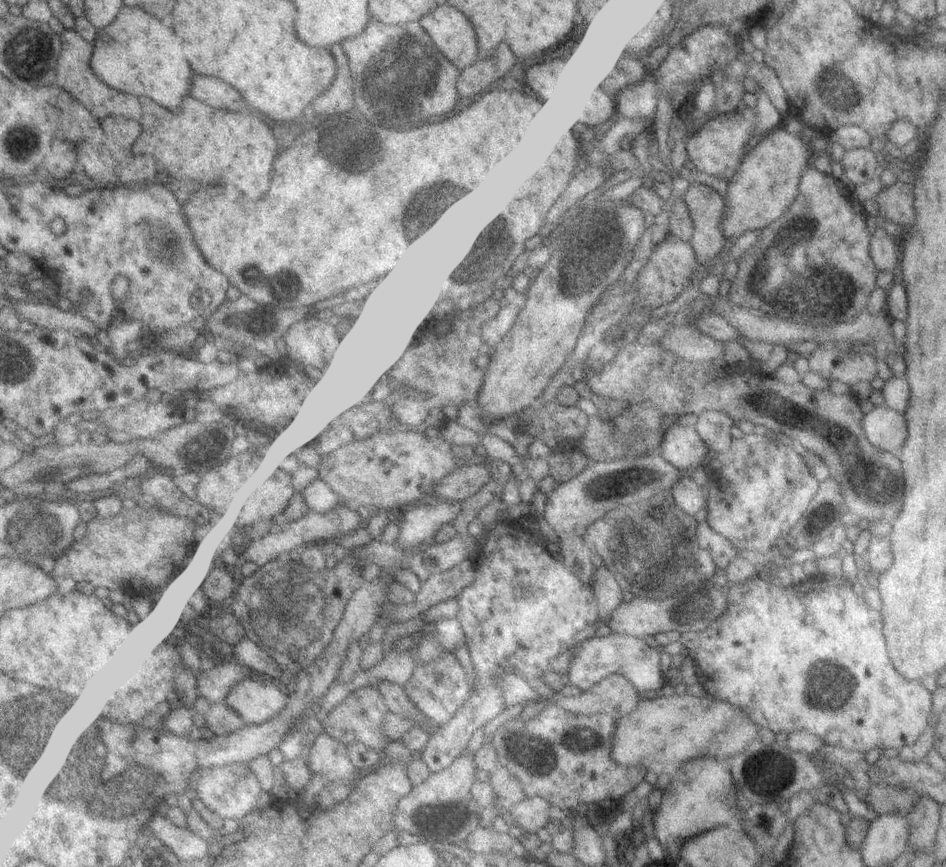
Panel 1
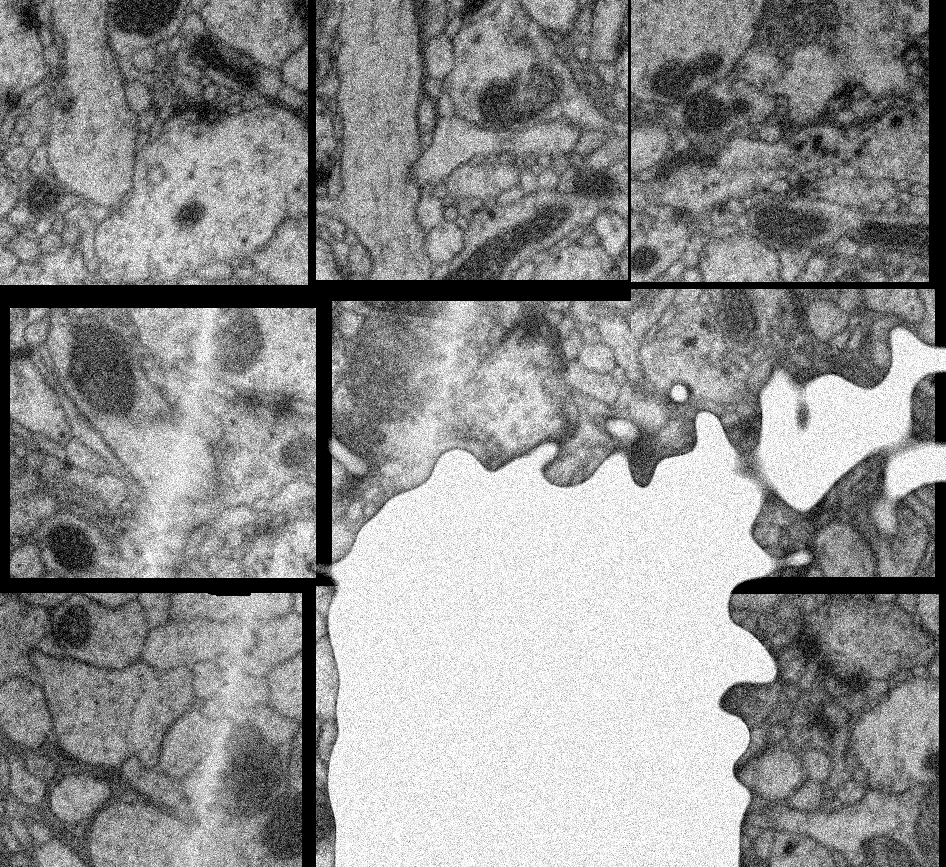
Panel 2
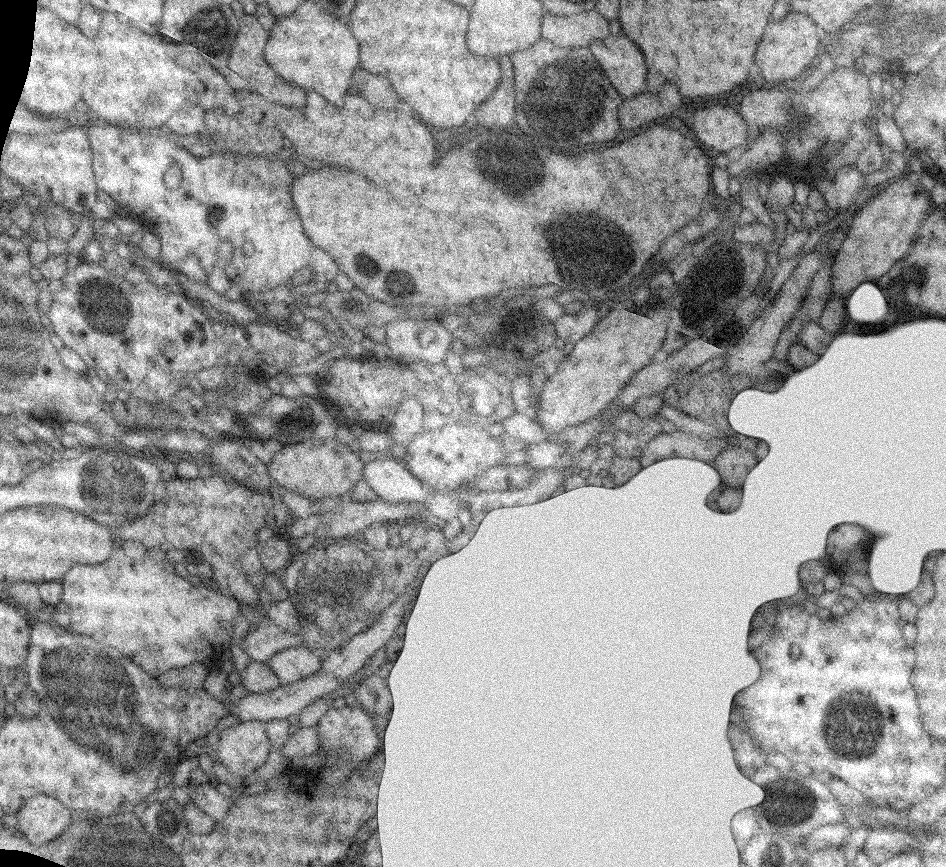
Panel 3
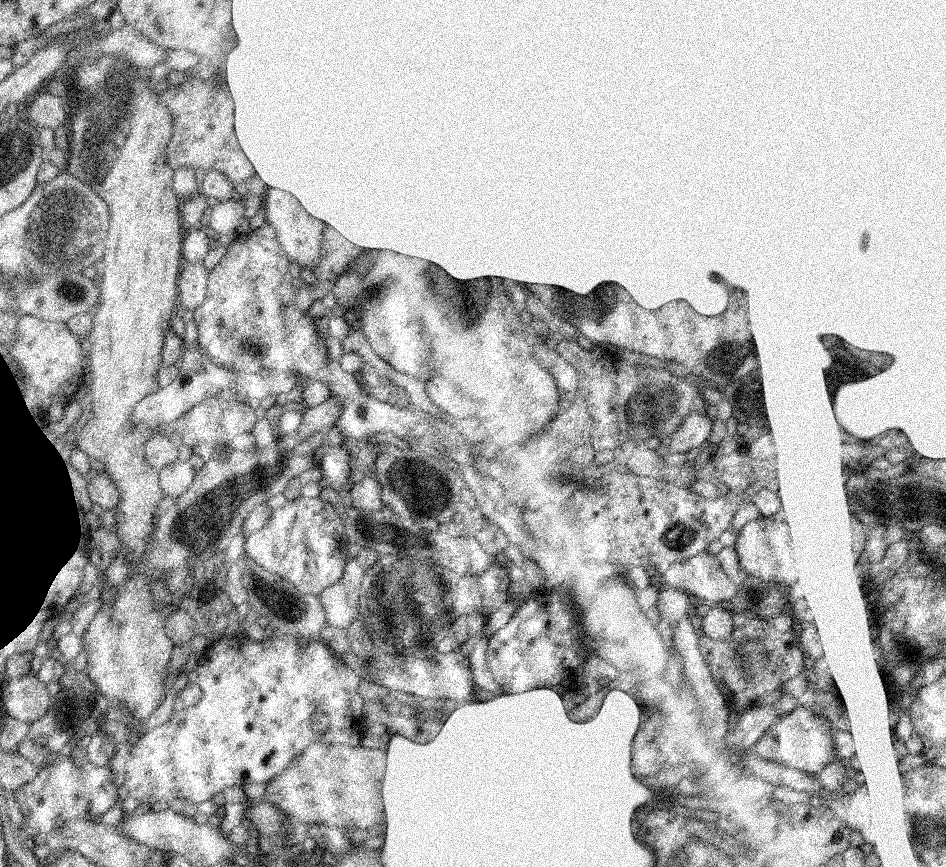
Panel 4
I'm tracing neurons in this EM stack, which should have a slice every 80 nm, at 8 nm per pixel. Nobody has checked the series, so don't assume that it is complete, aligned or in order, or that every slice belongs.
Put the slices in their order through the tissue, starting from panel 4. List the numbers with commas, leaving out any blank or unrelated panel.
4, 2, 1, 3

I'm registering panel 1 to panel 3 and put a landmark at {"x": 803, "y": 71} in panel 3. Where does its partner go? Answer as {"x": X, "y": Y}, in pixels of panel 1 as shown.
{"x": 660, "y": 36}

